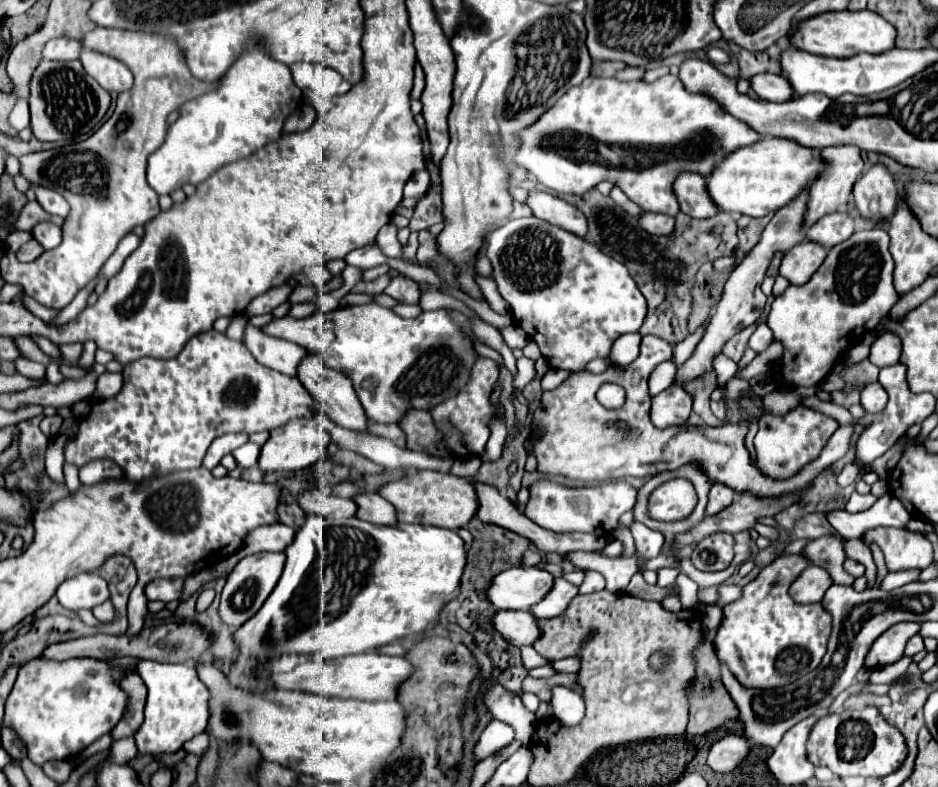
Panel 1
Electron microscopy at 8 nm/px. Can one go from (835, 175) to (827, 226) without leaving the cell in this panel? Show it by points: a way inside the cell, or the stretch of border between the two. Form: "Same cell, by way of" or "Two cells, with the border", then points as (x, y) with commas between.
Two cells, with the border (805, 230), (808, 230), (822, 217), (830, 216), (835, 212), (846, 211)

